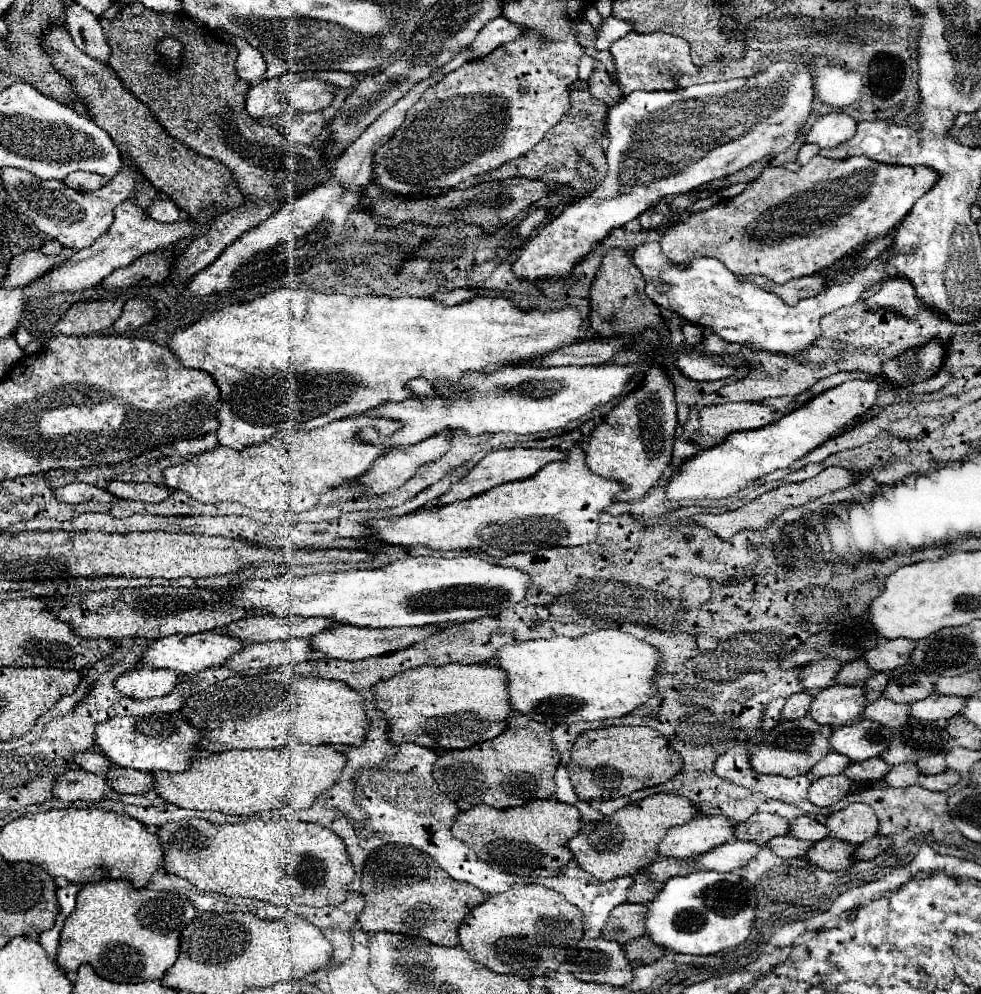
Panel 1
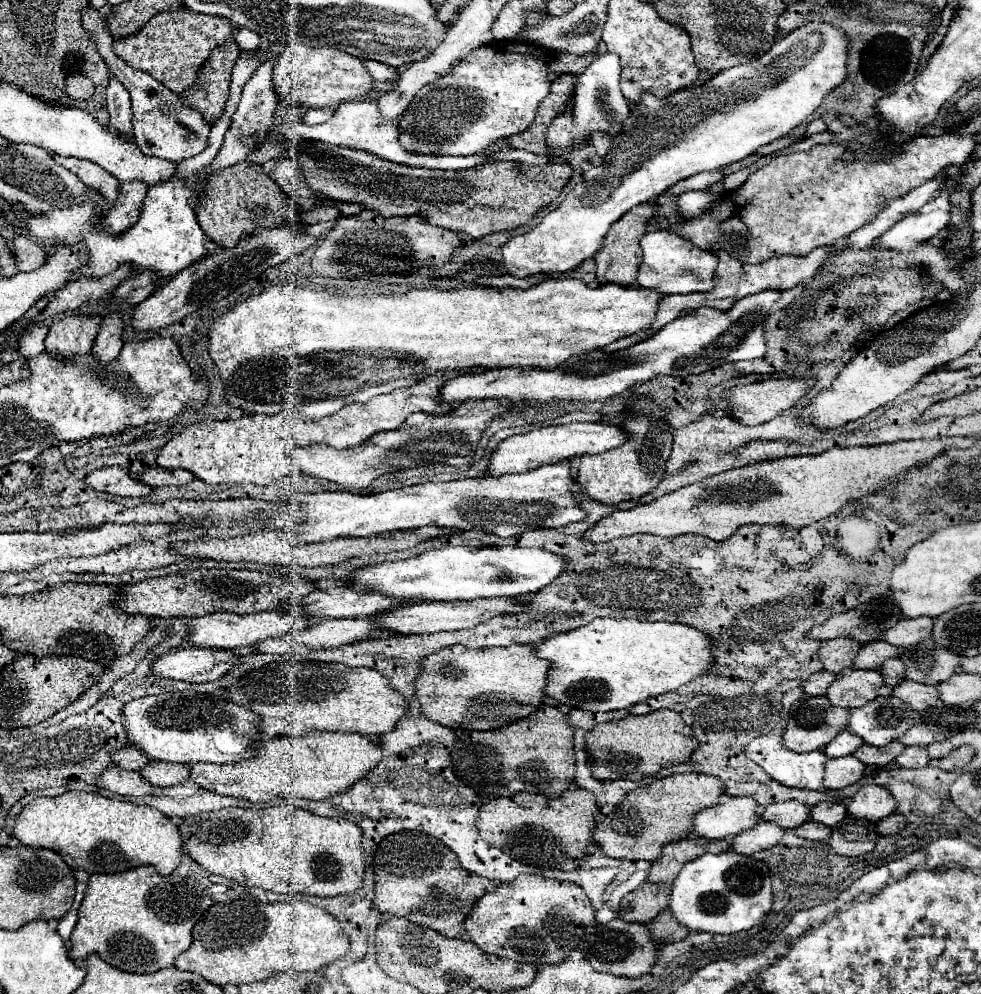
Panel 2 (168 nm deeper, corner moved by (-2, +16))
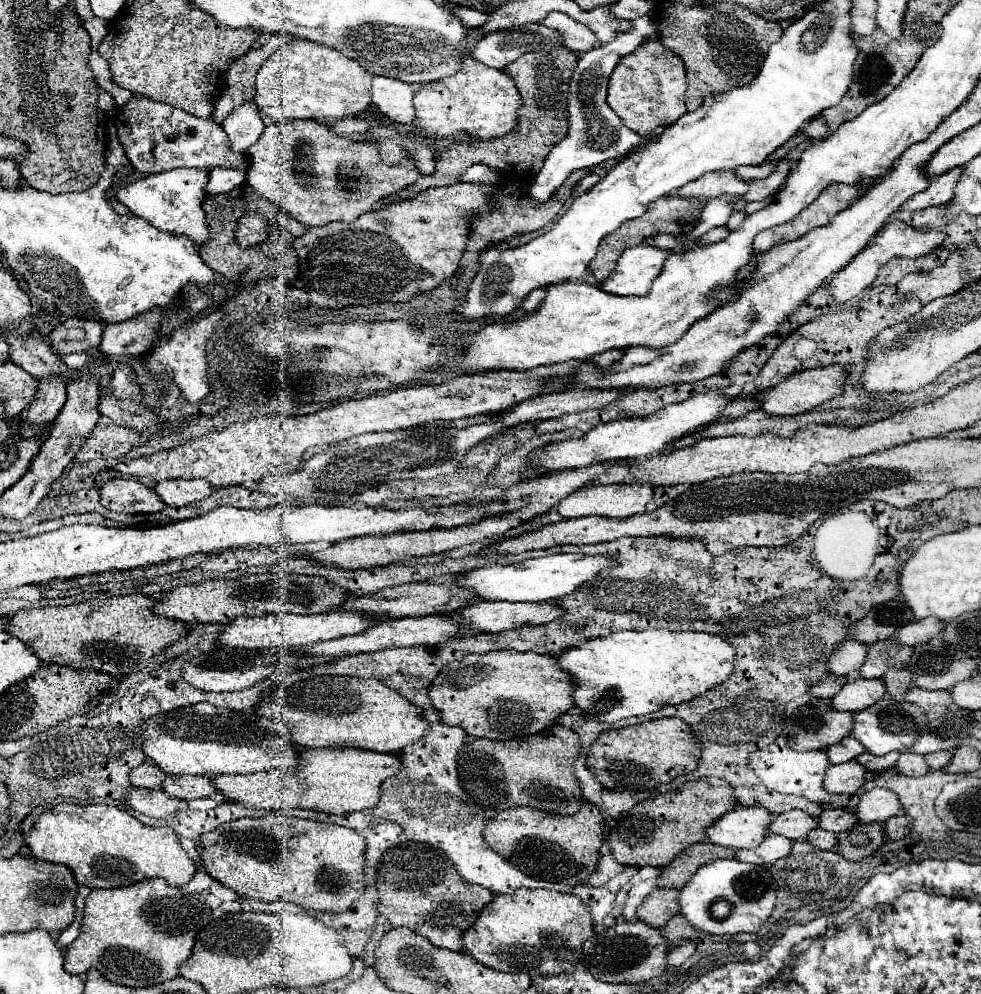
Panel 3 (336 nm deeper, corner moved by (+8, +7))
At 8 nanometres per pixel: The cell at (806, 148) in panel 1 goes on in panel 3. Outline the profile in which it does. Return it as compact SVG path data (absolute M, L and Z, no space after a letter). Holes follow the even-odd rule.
M812 119L810 123L806 123L806 125L802 127L802 133L804 133L808 139L822 141L822 139L826 139L826 135L828 135L828 127L826 127L826 123L824 123L822 119Z

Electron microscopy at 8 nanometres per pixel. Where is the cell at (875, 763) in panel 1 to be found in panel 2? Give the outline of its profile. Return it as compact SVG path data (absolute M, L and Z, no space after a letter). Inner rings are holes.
M892 742L884 748L876 748L876 746L870 746L870 744L862 744L854 754L858 756L858 760L862 760L866 766L888 766L896 760L896 756L900 756L900 752L904 752L904 744L900 742Z

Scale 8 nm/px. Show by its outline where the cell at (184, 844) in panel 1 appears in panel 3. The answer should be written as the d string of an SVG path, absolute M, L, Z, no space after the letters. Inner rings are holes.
M264 815L260 819L236 819L200 837L202 869L238 895L256 901L278 901L280 897L312 911L346 911L364 893L364 837L334 823L296 819L288 815Z

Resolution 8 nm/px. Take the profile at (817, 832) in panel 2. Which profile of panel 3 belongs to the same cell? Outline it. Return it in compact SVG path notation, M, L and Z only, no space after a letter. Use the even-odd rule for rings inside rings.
M812 829L806 835L806 841L812 843L814 847L820 847L822 851L830 851L836 847L836 835L830 831L824 831L824 829Z

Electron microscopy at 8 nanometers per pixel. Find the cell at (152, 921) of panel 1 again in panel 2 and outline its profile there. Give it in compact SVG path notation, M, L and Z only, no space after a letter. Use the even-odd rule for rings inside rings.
M140 866L120 874L92 874L88 882L88 892L80 906L78 924L70 936L70 958L84 960L90 954L98 954L110 966L120 968L124 972L136 974L152 974L162 968L174 966L174 958L186 952L192 944L192 928L202 918L202 914L214 906L212 896L224 896L224 888L228 886L226 878L214 876L210 872L198 872L196 876L160 876L154 868Z

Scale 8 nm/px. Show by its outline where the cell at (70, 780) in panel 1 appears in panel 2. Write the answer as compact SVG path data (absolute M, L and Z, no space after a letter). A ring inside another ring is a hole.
M108 768L104 776L100 776L98 788L106 788L120 796L152 796L156 794L156 786L152 786L140 772L128 772L122 768Z

